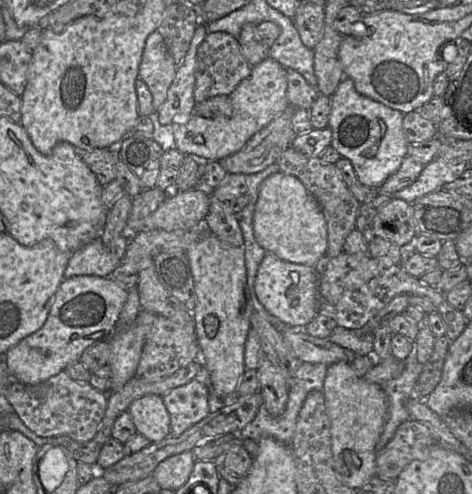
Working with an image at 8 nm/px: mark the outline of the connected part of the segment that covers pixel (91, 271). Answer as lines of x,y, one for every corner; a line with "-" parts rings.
98,238
71,254
64,279
80,275
109,277
120,261
103,245
101,238

